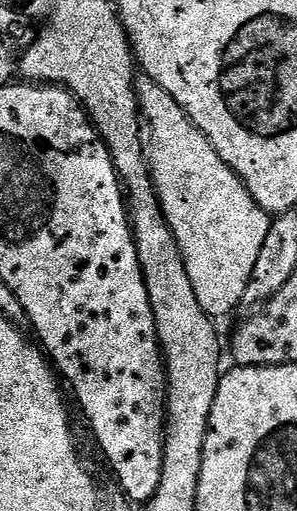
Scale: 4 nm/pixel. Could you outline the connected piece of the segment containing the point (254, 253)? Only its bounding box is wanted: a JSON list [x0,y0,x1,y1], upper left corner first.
[137,81,272,315]

